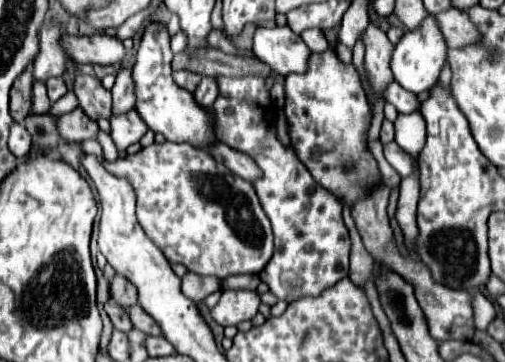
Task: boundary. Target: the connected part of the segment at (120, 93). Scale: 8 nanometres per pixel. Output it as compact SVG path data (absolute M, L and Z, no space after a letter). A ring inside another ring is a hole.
M122 69L116 75L116 83L112 87L112 99L114 99L114 115L124 113L134 107L136 95L134 95L134 81L132 81L132 69Z

